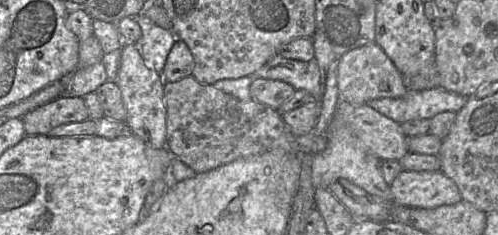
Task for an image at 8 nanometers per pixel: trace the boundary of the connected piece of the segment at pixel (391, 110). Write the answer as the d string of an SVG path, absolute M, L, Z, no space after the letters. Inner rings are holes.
M442 88L421 91L408 89L403 97L374 99L366 105L401 124L411 120L430 120L445 111L457 113L466 105L468 99Z

